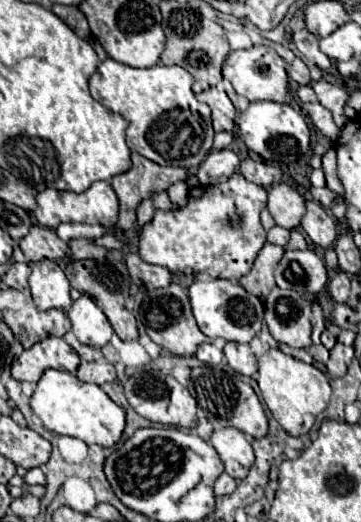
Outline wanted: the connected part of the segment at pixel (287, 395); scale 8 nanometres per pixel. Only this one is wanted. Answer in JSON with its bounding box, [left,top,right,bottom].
[257,348,331,436]

